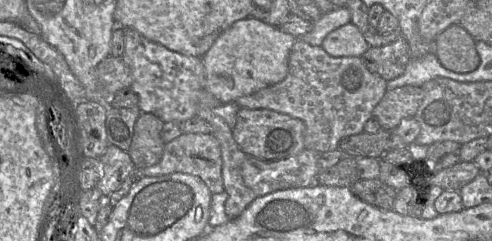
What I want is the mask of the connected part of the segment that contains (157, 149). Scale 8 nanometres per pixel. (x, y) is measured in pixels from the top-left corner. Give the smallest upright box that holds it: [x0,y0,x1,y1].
[129,112,165,170]

